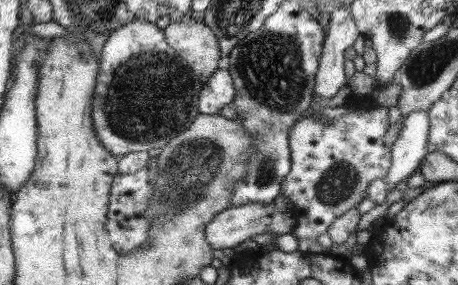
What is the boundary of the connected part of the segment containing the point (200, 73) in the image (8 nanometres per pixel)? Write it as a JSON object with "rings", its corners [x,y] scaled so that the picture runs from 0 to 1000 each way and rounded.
{"rings":[[[400,60],[391,81],[369,81],[356,119],[386,200],[406,214],[434,291],[448,298],[476,242],[483,196],[478,147],[463,109],[443,77]]]}

